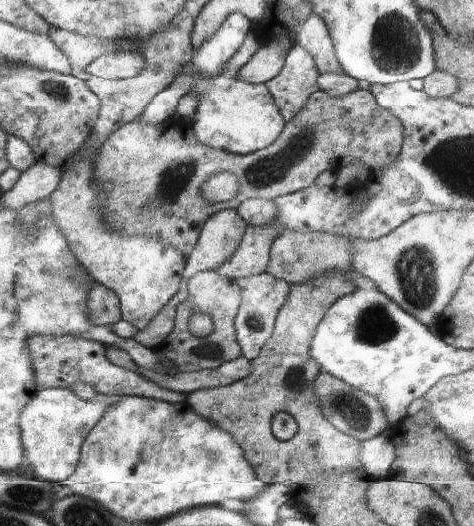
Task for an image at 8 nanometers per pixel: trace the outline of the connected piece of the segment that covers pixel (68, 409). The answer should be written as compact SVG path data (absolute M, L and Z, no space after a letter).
M46 388L35 392L31 400L21 408L21 444L25 448L18 474L37 480L63 482L69 478L79 462L79 450L91 429L103 418L111 406L123 398L117 395L97 394L95 398L79 398L69 388Z

